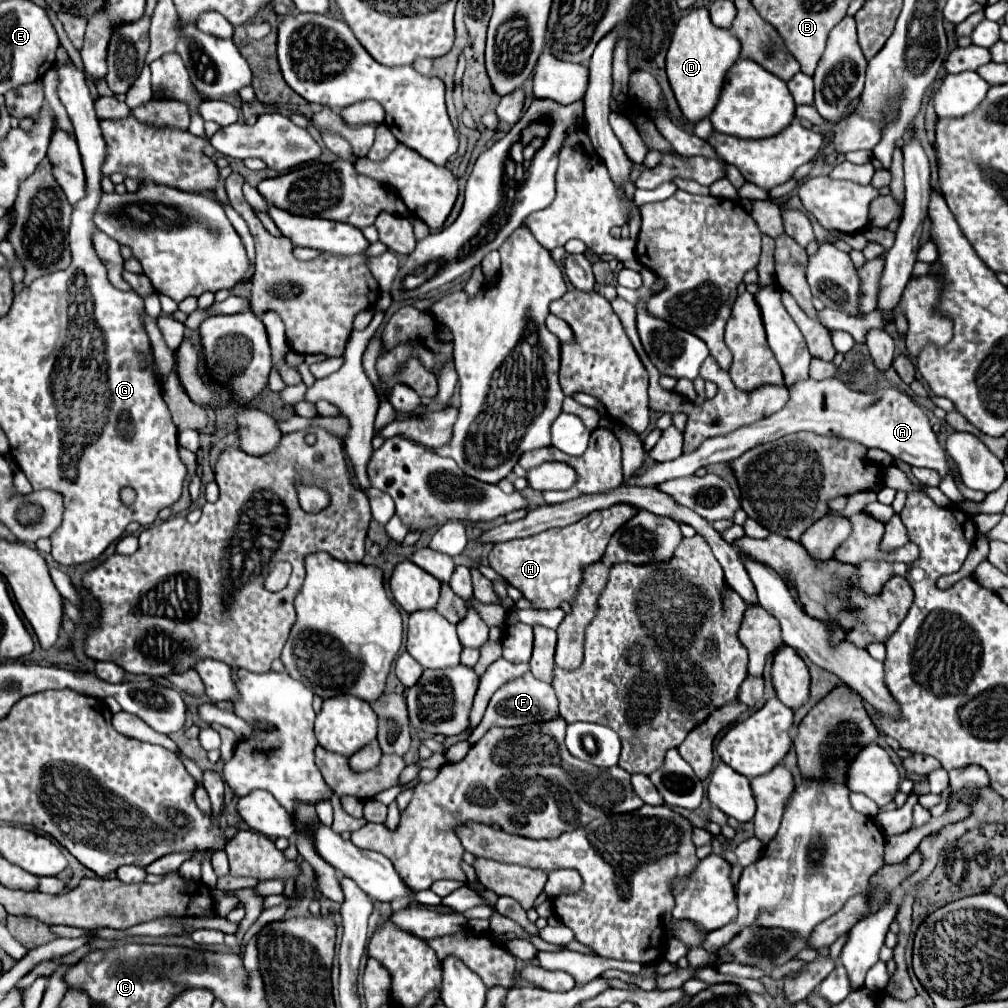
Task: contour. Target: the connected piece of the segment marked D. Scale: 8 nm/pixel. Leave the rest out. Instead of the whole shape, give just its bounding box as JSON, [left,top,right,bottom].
[666,7,740,123]

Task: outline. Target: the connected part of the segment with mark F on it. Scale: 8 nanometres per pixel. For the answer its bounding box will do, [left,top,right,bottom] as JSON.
[470,671,558,745]

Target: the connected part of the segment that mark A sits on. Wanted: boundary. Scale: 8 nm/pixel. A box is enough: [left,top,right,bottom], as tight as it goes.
[630,377,958,487]

